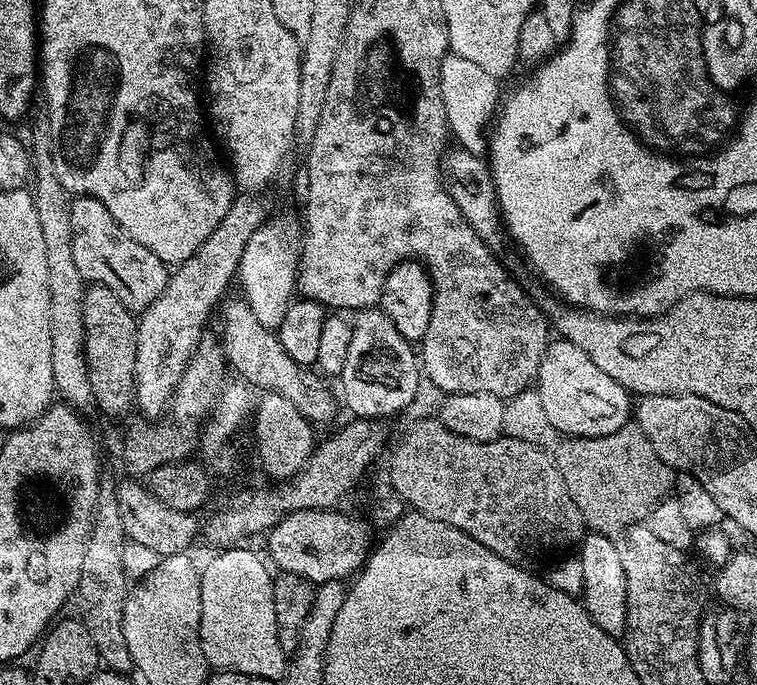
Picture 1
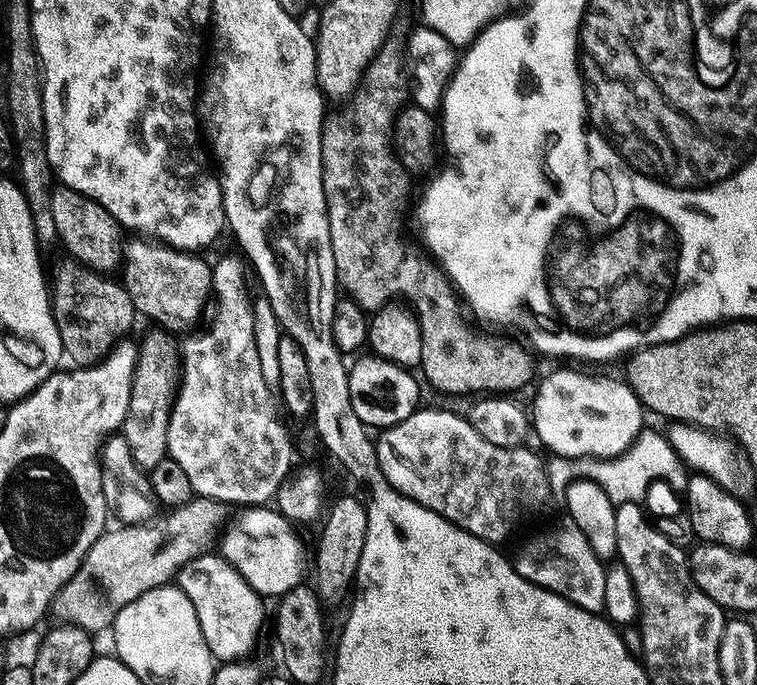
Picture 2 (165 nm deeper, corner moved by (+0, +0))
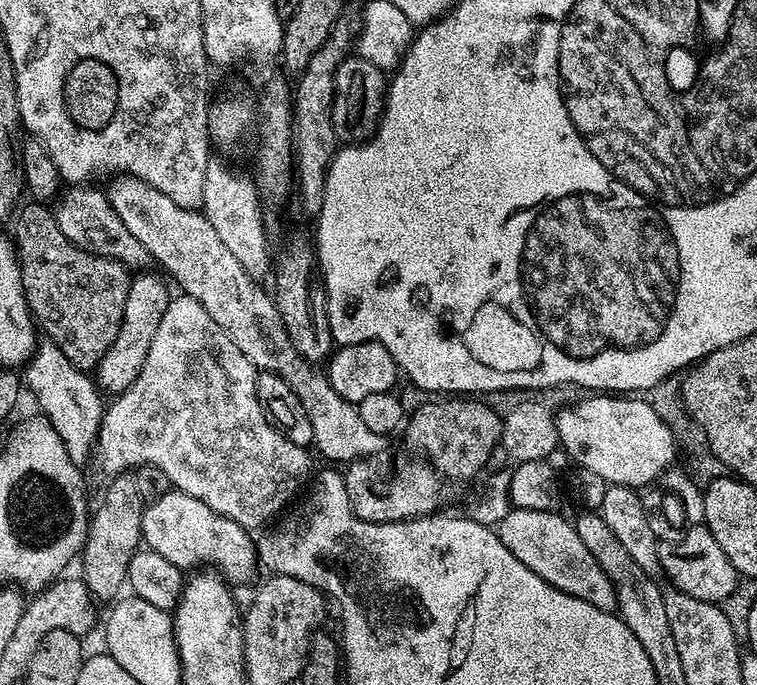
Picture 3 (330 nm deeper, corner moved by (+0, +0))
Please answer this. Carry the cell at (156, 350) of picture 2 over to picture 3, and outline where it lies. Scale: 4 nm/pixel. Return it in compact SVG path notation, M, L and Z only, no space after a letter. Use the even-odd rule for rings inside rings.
M121 474L113 476L107 483L108 489L105 490L104 497L100 500L100 505L97 508L95 505L88 522L88 537L84 543L84 551L82 553L82 561L84 560L82 579L84 585L92 591L93 597L97 601L108 600L107 602L112 602L123 593L120 591L125 591L130 558L141 547L142 514L146 507L146 501L142 498L142 494L138 494L138 482L135 475Z

